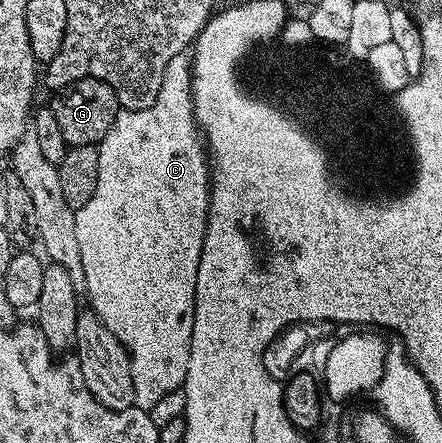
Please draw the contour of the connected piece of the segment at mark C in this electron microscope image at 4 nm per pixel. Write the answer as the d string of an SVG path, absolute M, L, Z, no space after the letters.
M189 52L175 55L168 67L164 67L164 79L160 83L160 95L156 95L156 103L152 107L144 107L144 111L132 111L122 109L117 119L112 123L108 135L96 146L98 152L98 177L93 178L95 190L92 191L92 199L85 201L75 212L77 245L80 246L80 263L84 267L84 279L86 280L85 294L90 297L93 306L93 314L101 321L105 330L115 333L119 341L126 337L126 321L134 321L134 331L146 331L148 321L162 321L164 327L170 327L174 323L194 321L194 300L196 299L196 279L200 267L200 255L204 247L204 235L206 234L206 220L210 214L210 179L211 166L208 164L208 150L204 144L203 134L198 127L198 121L194 117L194 100L192 99L192 57Z

